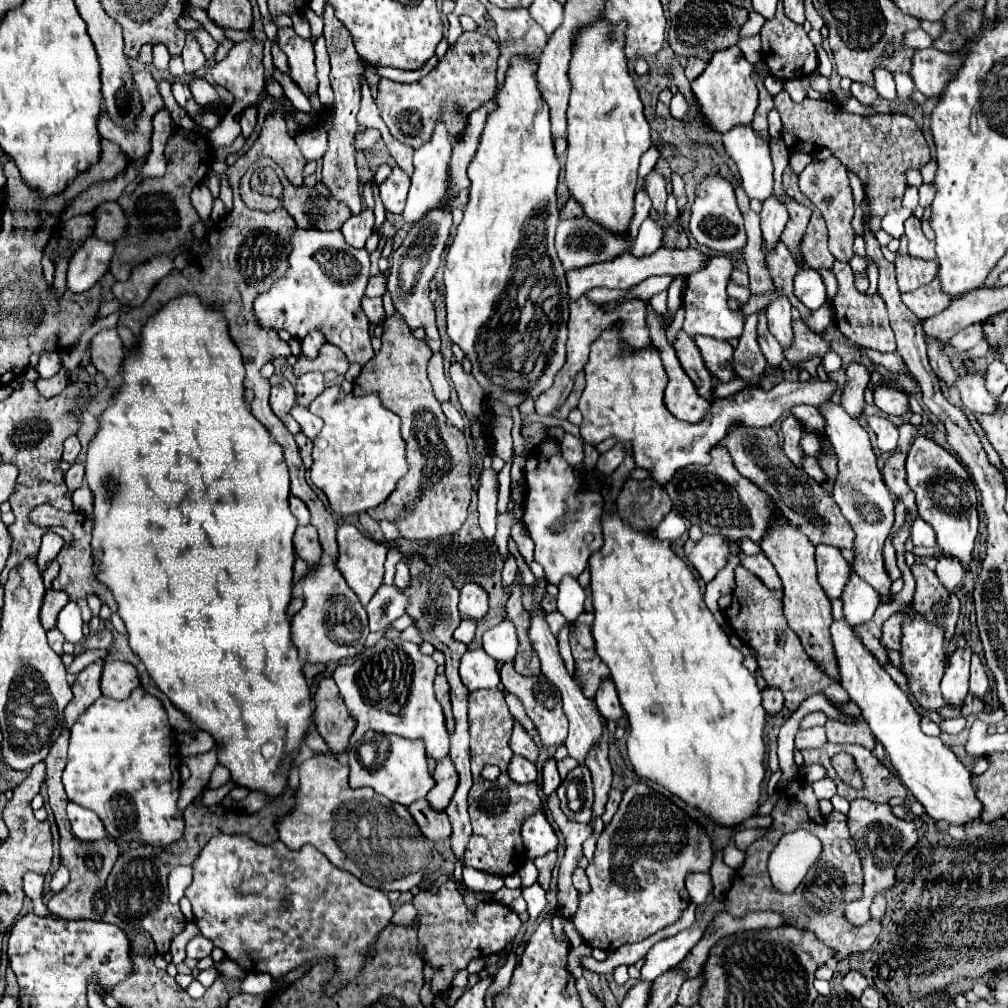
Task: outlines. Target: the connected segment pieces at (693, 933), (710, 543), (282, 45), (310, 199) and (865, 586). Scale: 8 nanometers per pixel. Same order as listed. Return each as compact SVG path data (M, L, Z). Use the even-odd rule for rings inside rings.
M713 901L713 905L703 913L701 919L697 919L689 929L663 939L659 943L655 943L649 953L645 955L645 963L641 967L641 979L645 981L655 981L661 973L673 969L675 965L679 965L685 955L697 945L697 941L703 937L709 921L713 919L713 915L717 911L723 909L721 901Z
M705 535L697 543L689 539L683 547L687 559L699 571L705 583L711 581L721 567L725 567L725 557L729 555L729 549L725 549L725 541L729 539L721 535Z
M279 27L277 39L273 39L273 41L277 41L279 49L281 49L281 51L287 55L287 59L289 59L289 75L291 75L291 79L303 89L305 95L315 93L315 91L317 91L317 77L315 77L313 41L311 41L311 39L301 39L301 37L293 31L293 27Z
M279 169L279 179L283 183L283 197L261 197L261 205L265 205L265 211L271 211L275 207L287 209L293 219L297 221L297 227L301 229L341 229L341 225L351 217L351 211L335 201L331 193L325 189L323 183L317 183L315 187L293 187Z
M855 573L851 575L849 585L845 587L841 599L843 599L843 617L847 619L849 625L869 623L879 605L877 591L871 589L869 583L861 581L861 577L857 577Z

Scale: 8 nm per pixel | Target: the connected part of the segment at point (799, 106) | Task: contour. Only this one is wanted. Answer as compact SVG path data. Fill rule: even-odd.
M781 91L779 95L775 95L773 101L775 101L775 109L779 111L781 121L783 121L783 141L791 151L811 153L817 147L827 147L827 149L831 149L831 153L837 159L841 159L847 167L851 167L863 183L867 183L869 207L873 213L873 217L869 221L871 229L881 229L883 217L895 207L895 203L893 203L893 179L907 179L905 173L909 169L919 171L931 159L931 151L927 147L927 141L925 141L919 125L909 115L901 115L901 113L881 115L881 113L877 113L875 117L861 117L855 113L847 113L837 101L813 101L807 97L801 103L793 103L787 91Z

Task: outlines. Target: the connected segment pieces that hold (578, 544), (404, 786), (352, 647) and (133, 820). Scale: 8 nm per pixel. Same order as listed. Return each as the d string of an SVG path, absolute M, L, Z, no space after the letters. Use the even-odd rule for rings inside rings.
M551 439L529 453L525 481L527 497L523 523L535 541L535 561L543 567L547 583L559 585L565 575L577 579L587 569L587 559L603 545L603 535L599 535L599 517L603 511L601 493L579 493L581 481L561 457L559 443Z
M367 731L363 735L363 743L373 741L375 745L375 759L371 767L363 767L361 757L357 751L349 751L349 785L351 787L371 787L375 793L387 797L393 803L411 805L417 799L423 799L429 789L435 785L433 777L427 771L427 759L425 759L425 747L421 741L405 741L403 737L389 735L381 737L373 731Z
M315 565L301 579L303 609L291 621L291 639L299 651L301 661L327 663L357 655L369 635L367 613L359 597L345 583L343 573L335 565Z
M137 687L131 697L115 701L109 697L99 697L71 727L69 755L63 771L63 787L71 803L85 809L93 809L103 821L107 835L115 841L141 841L145 845L169 847L183 839L185 821L179 813L179 757L175 755L175 735L169 727L167 713L161 701L141 687Z

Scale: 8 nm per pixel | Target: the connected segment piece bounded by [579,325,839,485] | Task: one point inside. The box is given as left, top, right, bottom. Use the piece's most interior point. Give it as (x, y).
(623, 398)

